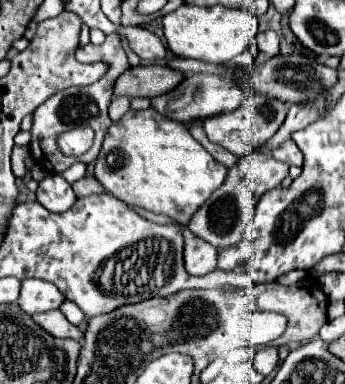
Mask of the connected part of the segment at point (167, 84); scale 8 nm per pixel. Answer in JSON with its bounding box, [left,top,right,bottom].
[115,65,183,99]

